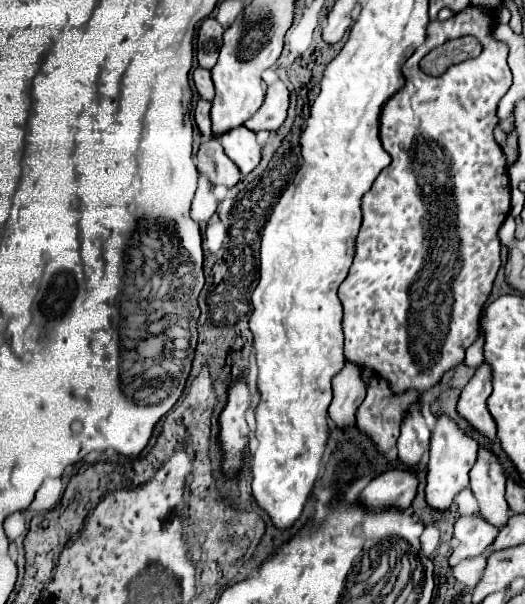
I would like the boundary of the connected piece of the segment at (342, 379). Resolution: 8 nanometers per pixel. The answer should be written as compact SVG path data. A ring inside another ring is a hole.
M351 360L333 378L333 402L329 406L329 418L339 426L355 424L355 412L365 400L367 384L363 382L363 368Z

